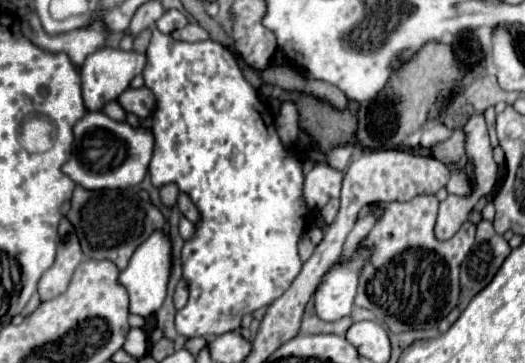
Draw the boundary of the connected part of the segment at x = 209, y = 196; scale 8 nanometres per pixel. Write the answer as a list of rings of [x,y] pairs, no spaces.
[[[151,28],[151,30],[153,30],[153,38],[151,38],[151,44],[147,48],[147,64],[145,64],[145,70],[143,70],[145,86],[151,88],[151,92],[157,98],[157,108],[153,112],[155,152],[153,152],[153,158],[151,158],[151,164],[149,164],[151,182],[157,188],[161,188],[163,184],[175,182],[181,188],[181,192],[187,192],[191,196],[191,200],[195,202],[195,206],[197,206],[197,210],[201,214],[199,222],[195,224],[193,238],[187,240],[183,244],[183,250],[181,250],[183,278],[189,284],[189,302],[185,304],[185,308],[177,310],[175,326],[177,326],[177,332],[187,336],[187,338],[193,338],[193,336],[213,338],[213,336],[237,330],[241,326],[241,318],[245,314],[253,314],[255,310],[275,302],[291,286],[295,276],[301,272],[301,260],[299,260],[299,254],[297,254],[297,242],[299,242],[301,234],[305,232],[307,216],[311,214],[311,210],[307,208],[307,204],[305,204],[305,200],[301,196],[301,188],[303,188],[303,180],[305,180],[303,164],[287,146],[281,144],[281,140],[277,136],[277,130],[273,126],[273,120],[271,120],[269,112],[265,110],[265,106],[261,104],[257,90],[243,78],[233,54],[223,44],[219,44],[215,40],[203,40],[203,42],[193,42],[193,44],[191,42],[177,42],[177,40],[173,40],[173,36],[161,34],[157,28]]]

